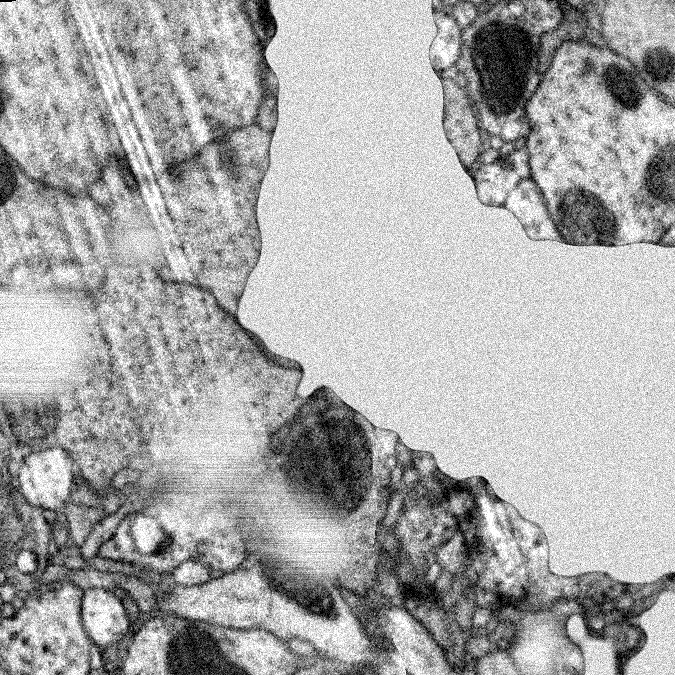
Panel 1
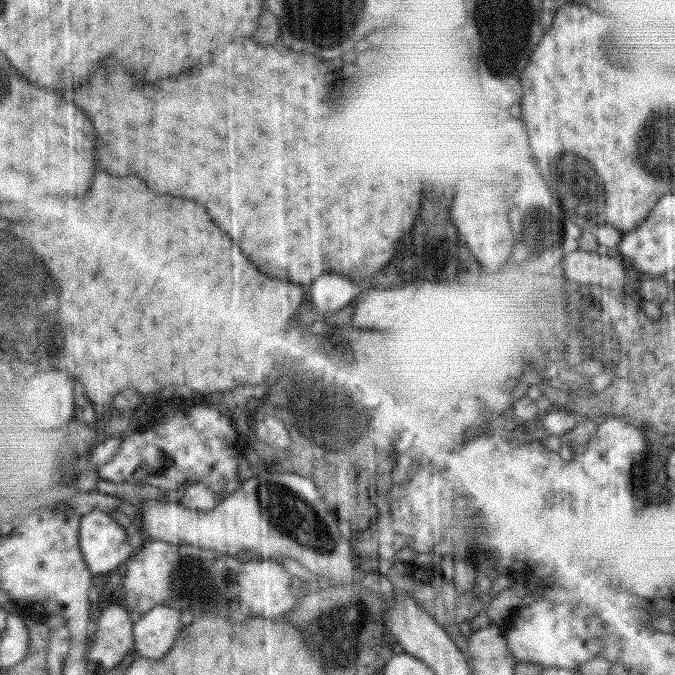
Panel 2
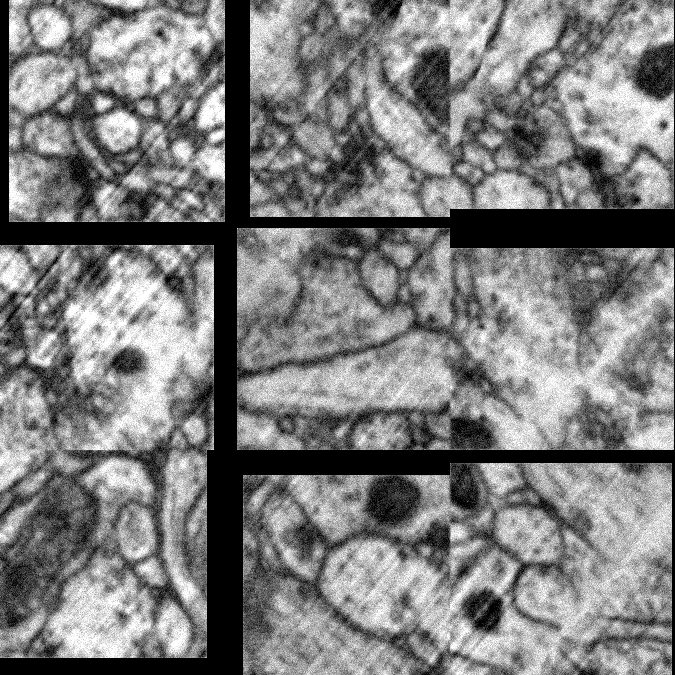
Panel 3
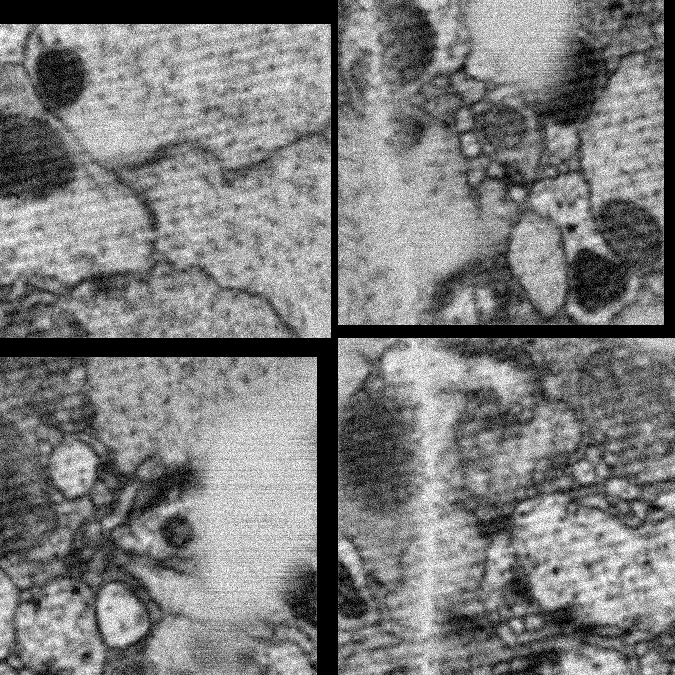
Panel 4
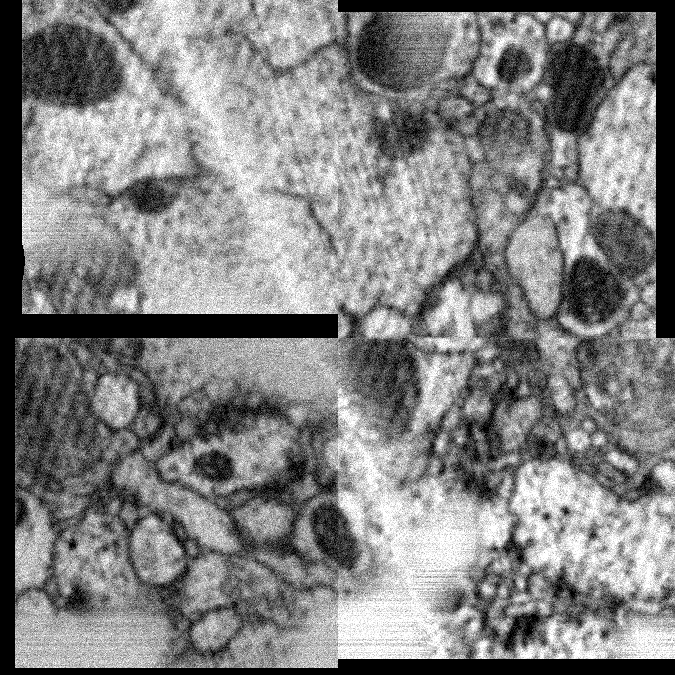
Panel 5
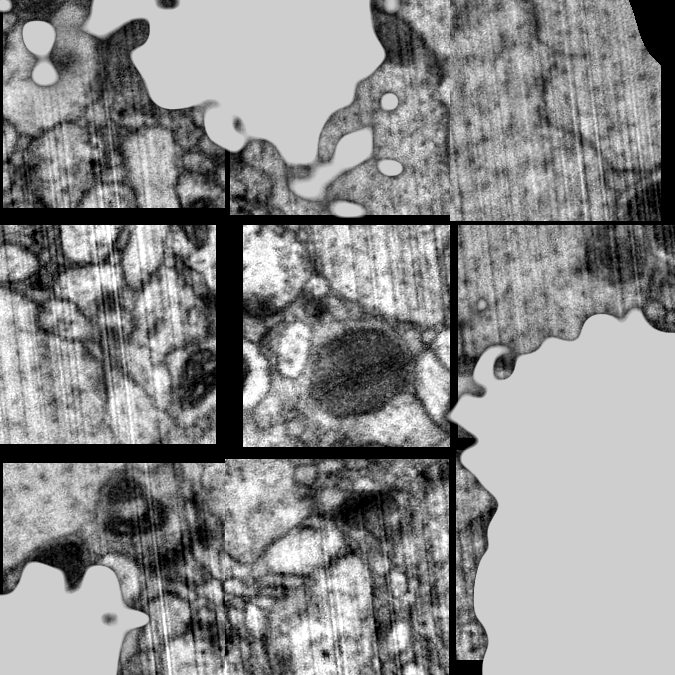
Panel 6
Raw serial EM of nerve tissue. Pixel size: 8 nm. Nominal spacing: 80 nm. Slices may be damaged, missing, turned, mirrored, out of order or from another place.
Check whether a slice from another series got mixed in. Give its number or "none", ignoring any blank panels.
3

